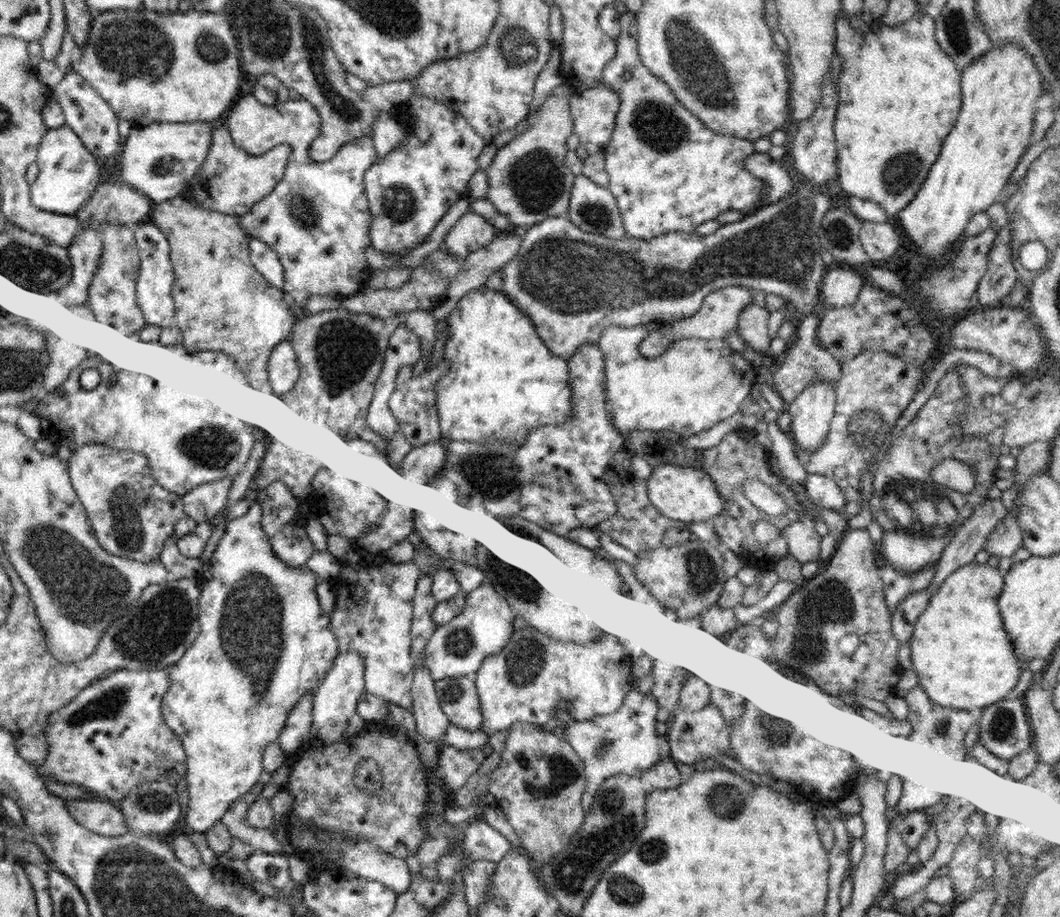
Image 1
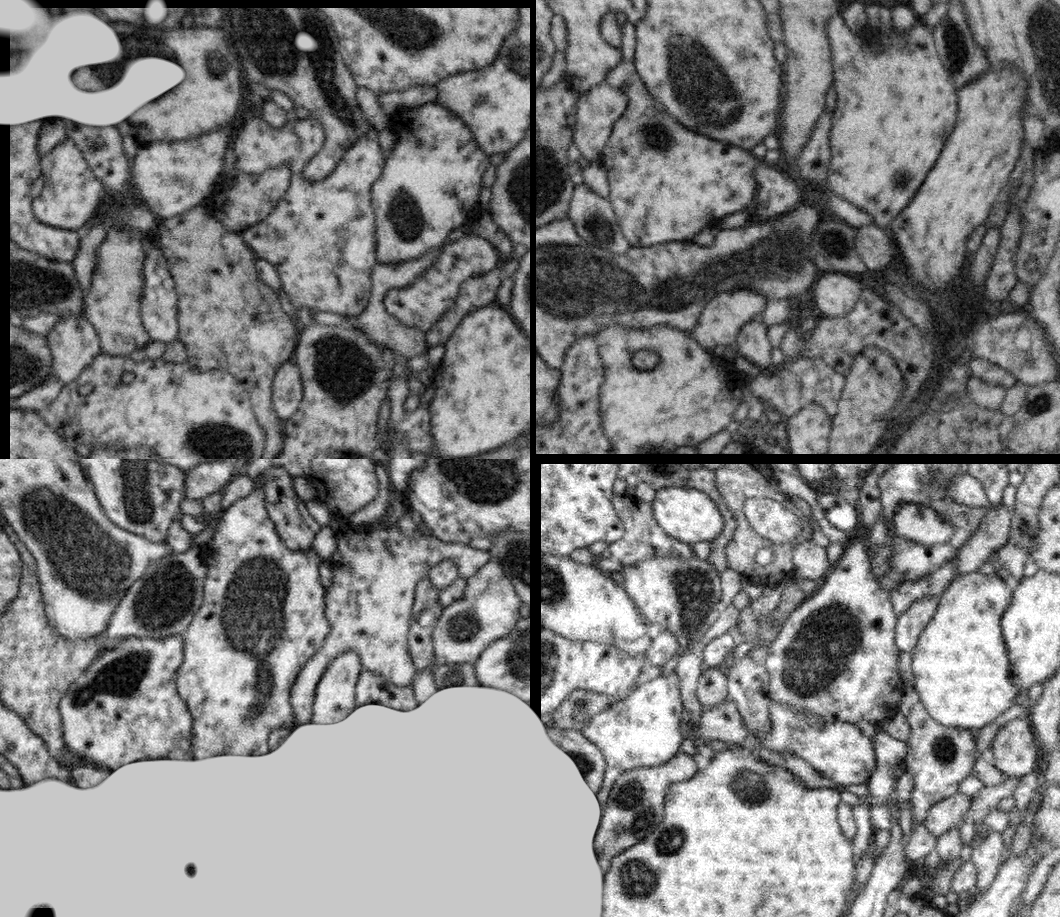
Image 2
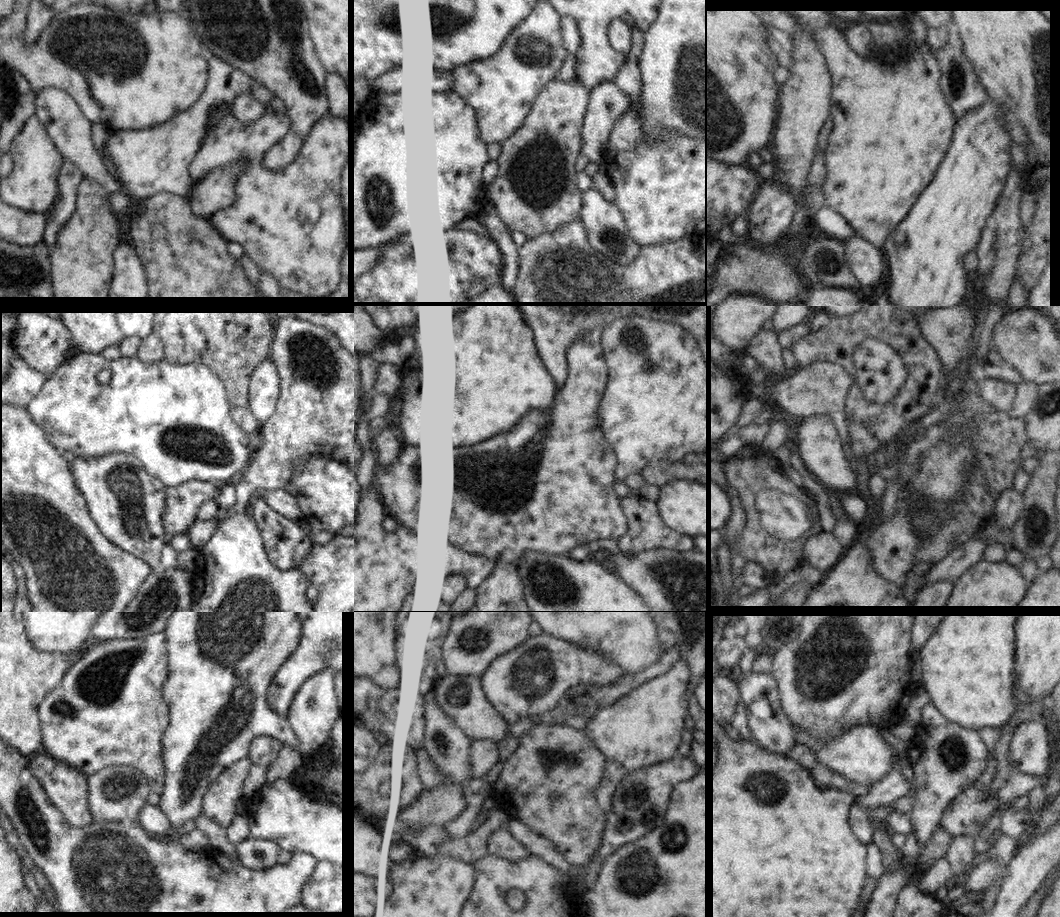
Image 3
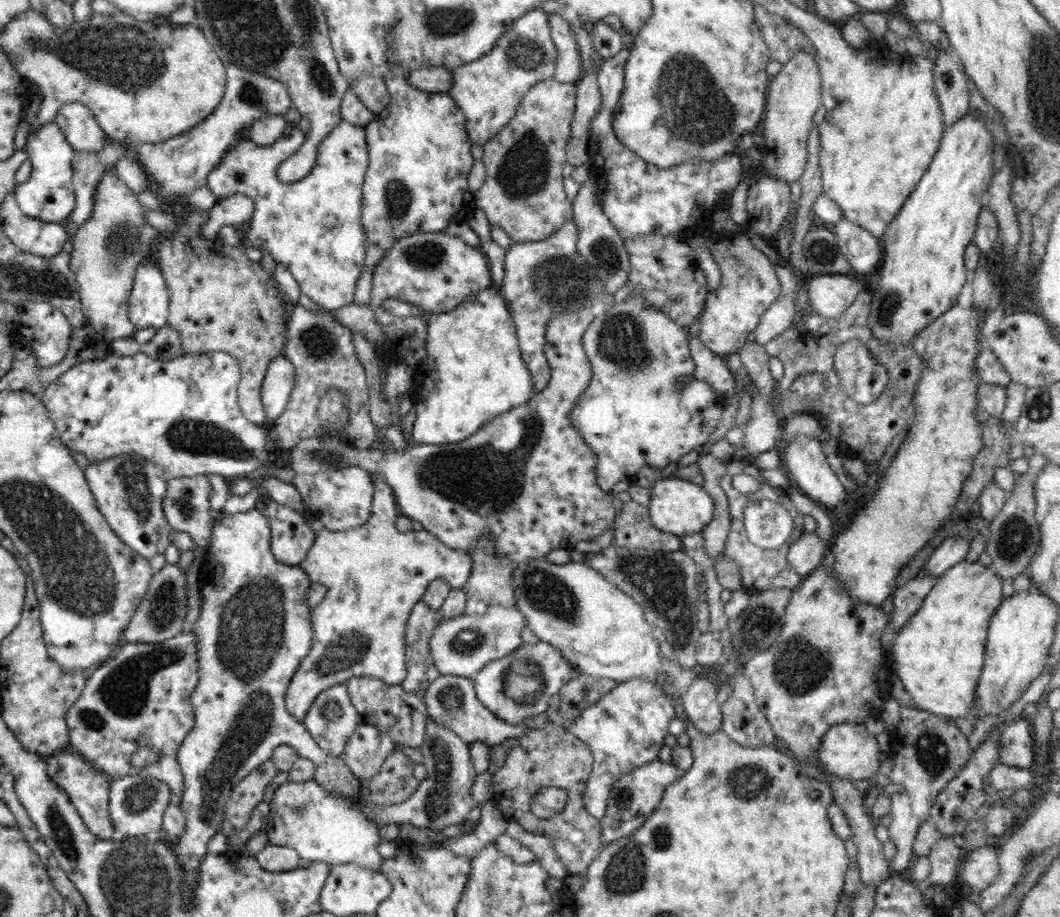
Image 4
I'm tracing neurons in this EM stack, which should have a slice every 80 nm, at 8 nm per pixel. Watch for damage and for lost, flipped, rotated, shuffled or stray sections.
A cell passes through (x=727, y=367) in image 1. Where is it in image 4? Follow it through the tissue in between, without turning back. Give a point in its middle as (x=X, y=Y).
(x=633, y=415)

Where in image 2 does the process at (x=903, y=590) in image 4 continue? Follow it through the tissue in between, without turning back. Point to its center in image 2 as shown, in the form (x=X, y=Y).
(x=909, y=628)

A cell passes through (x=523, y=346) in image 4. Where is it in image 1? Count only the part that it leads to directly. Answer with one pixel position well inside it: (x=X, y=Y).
(x=572, y=285)

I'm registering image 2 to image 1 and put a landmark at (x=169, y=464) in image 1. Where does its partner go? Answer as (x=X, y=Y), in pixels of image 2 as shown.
(x=186, y=457)

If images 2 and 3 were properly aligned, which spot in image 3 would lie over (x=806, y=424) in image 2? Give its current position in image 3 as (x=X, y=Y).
(x=816, y=424)

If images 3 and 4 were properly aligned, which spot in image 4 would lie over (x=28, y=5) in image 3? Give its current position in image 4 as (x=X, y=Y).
(x=49, y=14)

